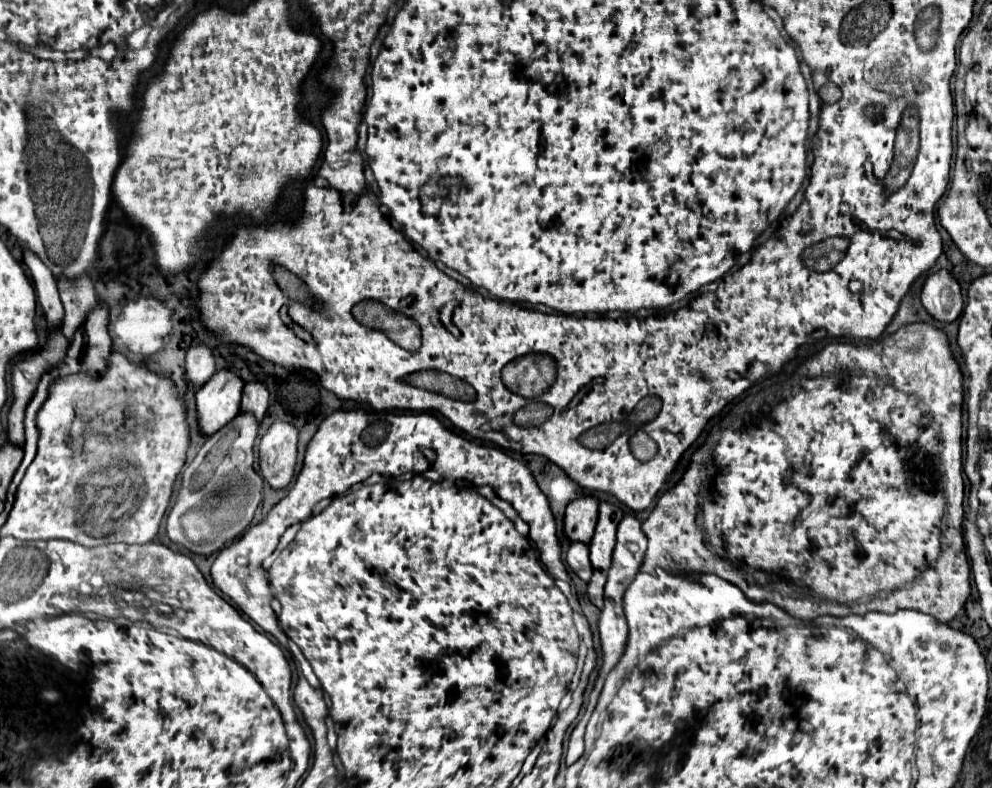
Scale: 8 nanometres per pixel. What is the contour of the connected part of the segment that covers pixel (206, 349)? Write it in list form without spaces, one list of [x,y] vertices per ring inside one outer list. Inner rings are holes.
[[[199,343],[187,351],[187,377],[195,387],[201,387],[217,369],[215,369],[215,355],[207,343]]]

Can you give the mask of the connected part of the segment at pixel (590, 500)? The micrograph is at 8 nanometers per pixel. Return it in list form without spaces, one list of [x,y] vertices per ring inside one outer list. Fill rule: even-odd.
[[[581,495],[567,505],[565,513],[565,533],[571,541],[589,543],[595,531],[599,513],[599,499],[593,495]]]

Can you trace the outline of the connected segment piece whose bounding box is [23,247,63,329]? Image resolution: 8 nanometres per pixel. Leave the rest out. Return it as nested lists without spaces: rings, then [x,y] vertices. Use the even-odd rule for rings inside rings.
[[[27,247],[23,249],[23,263],[31,271],[37,301],[45,311],[47,325],[49,325],[49,329],[55,329],[63,319],[63,305],[59,299],[57,279],[55,279],[55,275],[51,275],[51,271],[47,271],[47,265],[39,259],[39,255],[35,255],[33,251],[27,251]]]

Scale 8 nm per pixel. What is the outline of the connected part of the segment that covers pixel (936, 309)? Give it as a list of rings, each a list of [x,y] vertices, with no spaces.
[[[939,269],[925,279],[921,301],[923,307],[943,323],[955,321],[963,311],[961,285],[949,269]]]

